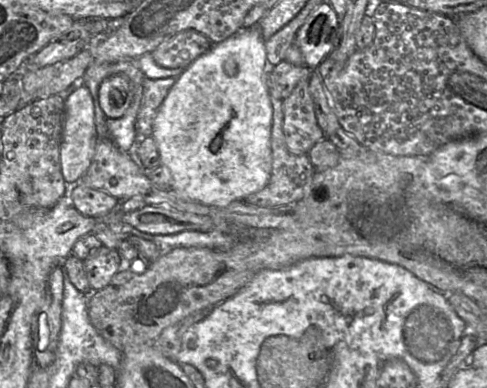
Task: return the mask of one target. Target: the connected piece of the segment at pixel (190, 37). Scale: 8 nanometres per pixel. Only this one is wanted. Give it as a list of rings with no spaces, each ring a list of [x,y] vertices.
[[[189,29],[168,38],[153,51],[152,55],[161,67],[186,69],[212,45],[205,35]]]

